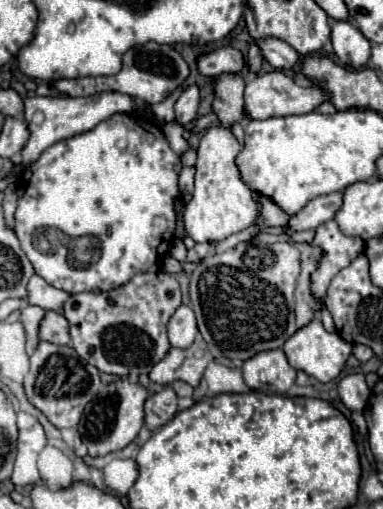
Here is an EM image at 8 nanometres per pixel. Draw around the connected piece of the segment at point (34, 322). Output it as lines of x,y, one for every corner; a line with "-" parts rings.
28,305
22,309
22,325
26,329
26,353
32,355
36,345
38,345
38,323
44,317
44,309
36,305

